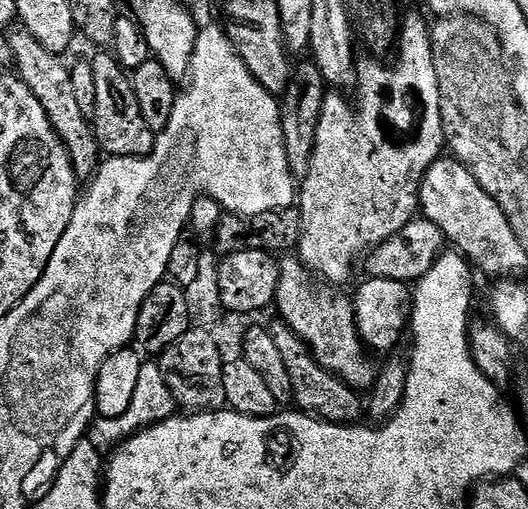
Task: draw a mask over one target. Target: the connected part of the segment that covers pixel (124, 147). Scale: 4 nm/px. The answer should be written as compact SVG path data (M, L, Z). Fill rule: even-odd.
M100 51L96 54L98 54L97 57L92 57L90 61L94 71L94 86L97 96L97 109L90 118L96 131L96 142L108 157L144 157L151 153L152 148L156 146L156 134L150 127L146 127L146 119L142 119L138 99L134 99L131 76L116 62L116 58L111 52Z

